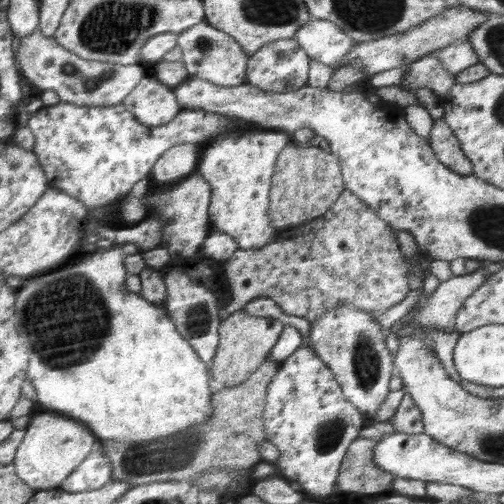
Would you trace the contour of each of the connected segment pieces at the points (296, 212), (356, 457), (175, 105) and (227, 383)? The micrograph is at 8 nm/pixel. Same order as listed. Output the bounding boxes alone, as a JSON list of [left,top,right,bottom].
[[268,141,345,231],[338,438,396,495],[121,76,182,126],[209,310,284,389]]

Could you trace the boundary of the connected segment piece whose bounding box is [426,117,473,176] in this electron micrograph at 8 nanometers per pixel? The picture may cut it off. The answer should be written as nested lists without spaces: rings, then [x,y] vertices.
[[[443,117],[434,120],[432,132],[426,141],[433,147],[435,158],[442,164],[452,171],[457,171],[458,174],[466,176],[473,174],[473,163],[469,161],[453,129]]]

